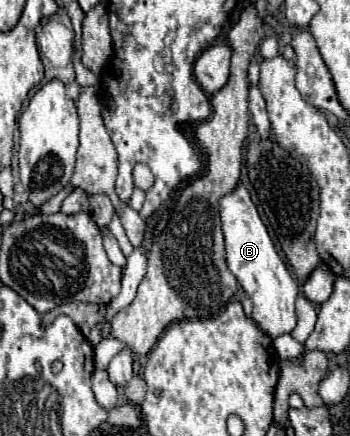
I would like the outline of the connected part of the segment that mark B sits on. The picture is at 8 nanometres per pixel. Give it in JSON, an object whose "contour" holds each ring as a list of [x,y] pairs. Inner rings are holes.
{"contour":[[[237,185],[237,189],[231,195],[225,195],[221,201],[221,223],[223,223],[223,235],[225,235],[225,251],[227,251],[227,267],[237,277],[243,291],[253,301],[253,315],[251,319],[257,323],[257,327],[267,333],[269,337],[279,337],[285,333],[291,333],[297,325],[295,317],[295,297],[299,293],[299,287],[291,273],[287,271],[285,263],[277,255],[277,249],[267,233],[267,227],[263,225],[257,207],[253,205],[249,191],[243,185]]]}

